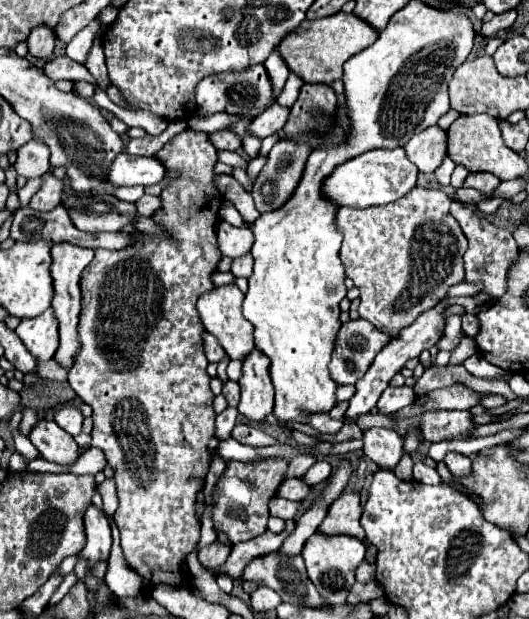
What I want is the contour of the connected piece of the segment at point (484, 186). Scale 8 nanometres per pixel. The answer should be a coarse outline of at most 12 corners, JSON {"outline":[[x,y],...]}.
{"outline":[[470,173],[464,187],[492,195],[500,179],[488,173]]}

